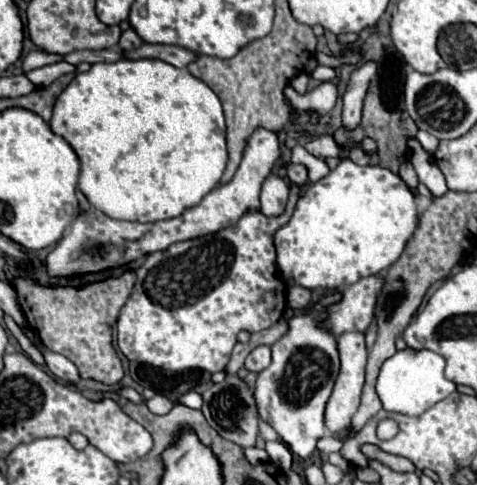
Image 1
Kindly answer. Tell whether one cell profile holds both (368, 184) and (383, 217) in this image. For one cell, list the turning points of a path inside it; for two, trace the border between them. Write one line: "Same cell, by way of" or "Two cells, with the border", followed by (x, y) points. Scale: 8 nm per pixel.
Same cell, by way of (375, 195), (381, 218)

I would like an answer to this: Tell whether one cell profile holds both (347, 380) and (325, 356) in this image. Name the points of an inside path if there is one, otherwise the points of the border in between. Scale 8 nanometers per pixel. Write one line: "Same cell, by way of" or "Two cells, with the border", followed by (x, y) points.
Two cells, with the border (328, 435), (324, 419), (325, 408), (326, 403), (328, 402), (330, 395), (332, 394), (341, 367), (337, 336)

